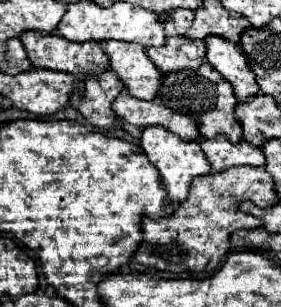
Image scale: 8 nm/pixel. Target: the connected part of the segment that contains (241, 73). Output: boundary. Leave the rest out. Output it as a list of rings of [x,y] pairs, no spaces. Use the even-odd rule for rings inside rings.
[[[205,38],[207,62],[235,88],[239,102],[259,94],[259,86],[253,70],[239,44],[231,44],[225,38]]]

